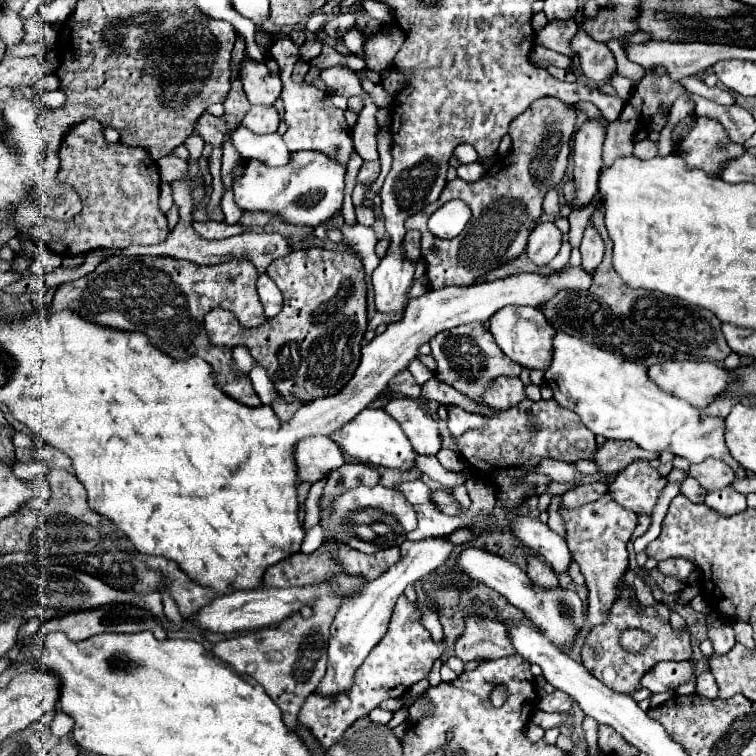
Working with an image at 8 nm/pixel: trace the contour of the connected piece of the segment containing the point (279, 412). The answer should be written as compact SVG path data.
M280 396L280 398L272 404L272 410L274 410L274 414L276 414L280 420L290 420L290 418L296 414L296 410L298 410L300 406L302 406L300 402L288 404L288 402L284 402L282 396Z

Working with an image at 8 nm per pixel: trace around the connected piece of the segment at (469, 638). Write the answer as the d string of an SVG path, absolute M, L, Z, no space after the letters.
M472 612L466 616L466 630L454 644L454 656L462 662L476 658L512 656L514 646L506 636L506 626L486 614Z

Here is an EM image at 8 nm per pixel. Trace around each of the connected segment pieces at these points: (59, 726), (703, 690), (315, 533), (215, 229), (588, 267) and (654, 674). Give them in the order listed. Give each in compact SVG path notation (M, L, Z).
M56 712L56 718L52 720L50 726L52 726L54 736L66 736L66 734L70 734L74 720L70 720L70 716L66 716L64 712Z
M708 670L698 674L698 678L696 678L696 694L704 696L704 698L710 698L710 700L718 698L718 686L714 684L714 676L710 676Z
M312 526L308 532L306 532L306 538L304 538L304 544L302 544L302 552L304 554L312 554L314 550L318 550L322 544L322 528L320 526Z
M194 222L192 228L196 230L196 234L200 234L206 240L222 240L222 238L230 238L234 234L242 234L248 228L238 224L226 224L226 222Z
M592 220L586 226L586 232L582 236L580 242L580 252L582 252L582 266L588 274L592 274L596 270L596 266L602 262L604 256L604 240L598 234L598 230L594 228Z
M686 660L678 662L678 664L656 664L642 678L642 688L648 688L652 694L672 692L694 674L696 674L694 664L686 662Z

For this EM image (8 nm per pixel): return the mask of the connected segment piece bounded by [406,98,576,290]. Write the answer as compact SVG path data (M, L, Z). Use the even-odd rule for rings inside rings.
M540 98L540 100L536 100L526 112L522 112L510 124L512 150L510 150L508 156L498 158L478 182L464 182L460 178L448 182L446 188L442 190L440 198L434 204L426 206L424 210L420 210L418 214L414 214L414 216L410 216L406 220L406 228L408 230L416 228L416 230L422 232L422 258L426 260L426 274L430 276L430 284L432 284L434 290L436 288L444 288L444 286L470 286L474 282L474 278L484 276L486 272L510 262L520 252L524 252L528 236L538 226L538 218L542 216L544 194L552 186L558 186L558 182L566 174L568 154L570 154L570 140L572 140L572 134L574 134L574 124L576 124L576 110L568 108L564 102L560 102L556 98ZM454 198L460 198L466 204L470 204L472 218L466 224L466 228L464 228L464 232L460 236L456 236L452 240L436 238L428 230L428 218L432 216L432 212L436 212L440 206L444 206L448 200L454 200Z

